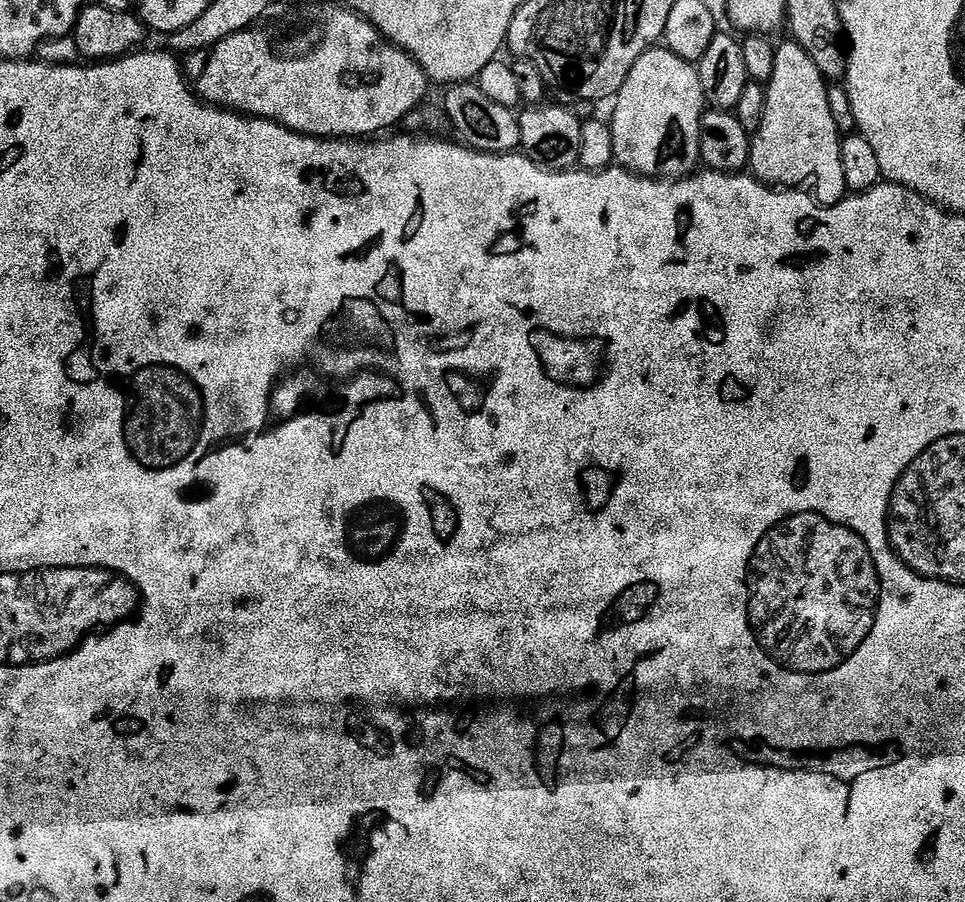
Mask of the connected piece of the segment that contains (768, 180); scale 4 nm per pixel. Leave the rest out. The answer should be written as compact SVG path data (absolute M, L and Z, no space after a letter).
M781 43L776 50L774 74L766 85L766 114L762 118L762 126L758 126L758 130L752 136L750 172L766 185L783 186L788 190L800 190L808 186L804 184L813 184L816 187L816 203L831 206L843 200L846 195L840 153L842 133L838 126L834 126L834 114L830 114L829 85L823 74L818 70L818 66L814 66L810 54L806 54L806 50L802 50L800 44L787 43Z

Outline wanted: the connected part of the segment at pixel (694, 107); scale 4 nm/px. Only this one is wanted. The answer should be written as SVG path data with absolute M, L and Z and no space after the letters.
M667 46L649 48L626 74L626 82L622 82L614 97L615 104L610 123L614 129L615 163L619 167L649 178L683 178L697 171L701 163L700 119L706 111L706 101L700 70L693 61L678 58Z

